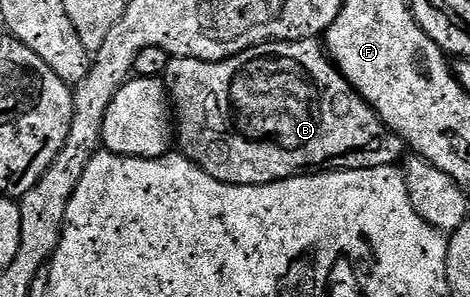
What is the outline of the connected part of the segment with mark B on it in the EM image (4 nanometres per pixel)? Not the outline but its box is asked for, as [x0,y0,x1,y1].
[165,38,404,187]

